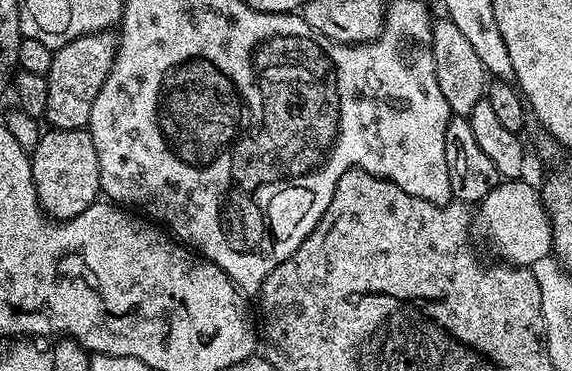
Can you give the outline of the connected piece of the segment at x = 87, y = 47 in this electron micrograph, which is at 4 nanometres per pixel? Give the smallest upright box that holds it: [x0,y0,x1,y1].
[46,30,119,131]

